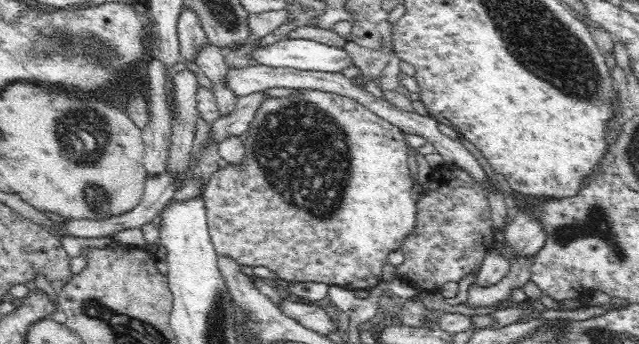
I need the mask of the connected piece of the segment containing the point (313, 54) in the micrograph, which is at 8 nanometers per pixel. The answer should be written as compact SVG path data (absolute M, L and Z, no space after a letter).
M281 39L272 45L254 49L255 64L273 68L296 68L319 72L343 72L351 66L351 57L344 49L310 39Z

